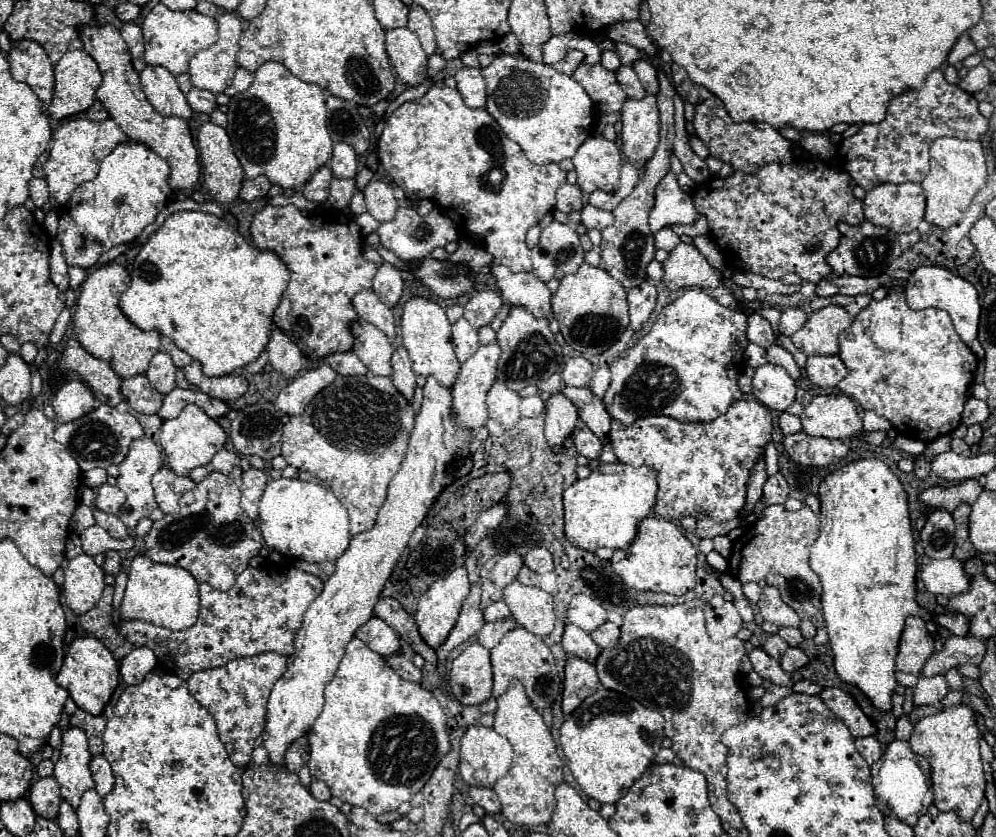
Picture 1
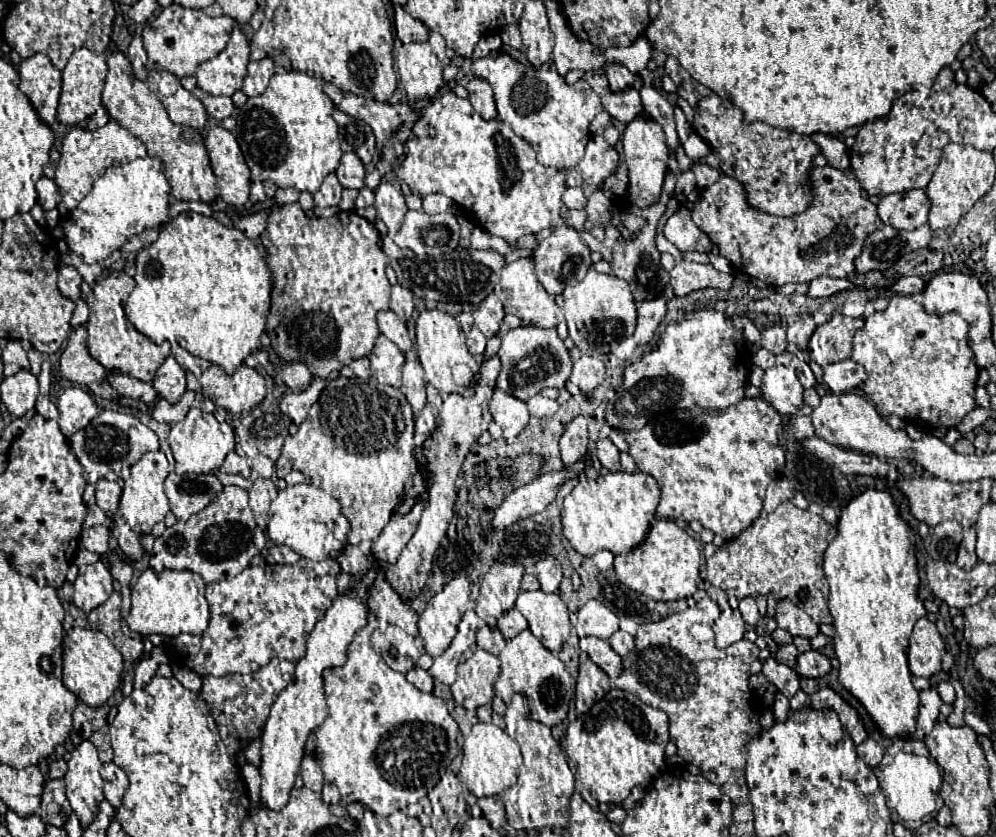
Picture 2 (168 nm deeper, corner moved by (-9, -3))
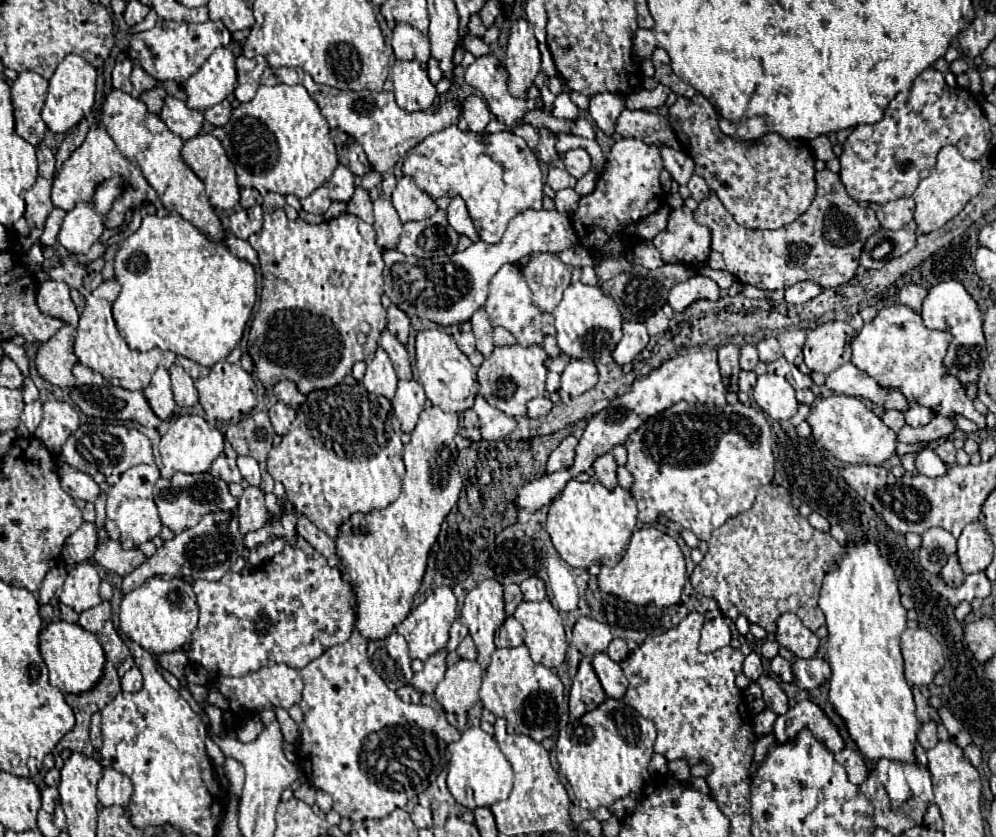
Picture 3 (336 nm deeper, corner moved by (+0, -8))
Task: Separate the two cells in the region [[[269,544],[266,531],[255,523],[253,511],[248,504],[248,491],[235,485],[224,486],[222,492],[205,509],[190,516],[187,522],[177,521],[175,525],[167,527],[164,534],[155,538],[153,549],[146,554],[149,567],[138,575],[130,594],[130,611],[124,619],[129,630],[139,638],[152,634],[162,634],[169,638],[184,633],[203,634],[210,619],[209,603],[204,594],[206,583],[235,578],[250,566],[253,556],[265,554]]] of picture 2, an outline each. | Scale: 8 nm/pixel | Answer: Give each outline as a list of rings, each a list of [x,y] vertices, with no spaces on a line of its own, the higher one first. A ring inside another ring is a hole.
[[[235,485],[224,486],[222,492],[219,492],[205,509],[190,516],[187,522],[177,521],[175,525],[167,527],[164,534],[155,538],[153,549],[146,554],[149,562],[148,569],[157,573],[168,569],[187,570],[199,574],[206,583],[231,580],[250,566],[253,556],[260,553],[265,554],[269,544],[266,531],[255,523],[253,511],[248,504],[248,491]]]
[[[146,569],[138,575],[130,594],[130,611],[125,617],[129,630],[142,638],[152,634],[176,637],[181,634],[203,634],[210,619],[210,608],[205,599],[203,578],[187,570],[163,570],[155,572]]]

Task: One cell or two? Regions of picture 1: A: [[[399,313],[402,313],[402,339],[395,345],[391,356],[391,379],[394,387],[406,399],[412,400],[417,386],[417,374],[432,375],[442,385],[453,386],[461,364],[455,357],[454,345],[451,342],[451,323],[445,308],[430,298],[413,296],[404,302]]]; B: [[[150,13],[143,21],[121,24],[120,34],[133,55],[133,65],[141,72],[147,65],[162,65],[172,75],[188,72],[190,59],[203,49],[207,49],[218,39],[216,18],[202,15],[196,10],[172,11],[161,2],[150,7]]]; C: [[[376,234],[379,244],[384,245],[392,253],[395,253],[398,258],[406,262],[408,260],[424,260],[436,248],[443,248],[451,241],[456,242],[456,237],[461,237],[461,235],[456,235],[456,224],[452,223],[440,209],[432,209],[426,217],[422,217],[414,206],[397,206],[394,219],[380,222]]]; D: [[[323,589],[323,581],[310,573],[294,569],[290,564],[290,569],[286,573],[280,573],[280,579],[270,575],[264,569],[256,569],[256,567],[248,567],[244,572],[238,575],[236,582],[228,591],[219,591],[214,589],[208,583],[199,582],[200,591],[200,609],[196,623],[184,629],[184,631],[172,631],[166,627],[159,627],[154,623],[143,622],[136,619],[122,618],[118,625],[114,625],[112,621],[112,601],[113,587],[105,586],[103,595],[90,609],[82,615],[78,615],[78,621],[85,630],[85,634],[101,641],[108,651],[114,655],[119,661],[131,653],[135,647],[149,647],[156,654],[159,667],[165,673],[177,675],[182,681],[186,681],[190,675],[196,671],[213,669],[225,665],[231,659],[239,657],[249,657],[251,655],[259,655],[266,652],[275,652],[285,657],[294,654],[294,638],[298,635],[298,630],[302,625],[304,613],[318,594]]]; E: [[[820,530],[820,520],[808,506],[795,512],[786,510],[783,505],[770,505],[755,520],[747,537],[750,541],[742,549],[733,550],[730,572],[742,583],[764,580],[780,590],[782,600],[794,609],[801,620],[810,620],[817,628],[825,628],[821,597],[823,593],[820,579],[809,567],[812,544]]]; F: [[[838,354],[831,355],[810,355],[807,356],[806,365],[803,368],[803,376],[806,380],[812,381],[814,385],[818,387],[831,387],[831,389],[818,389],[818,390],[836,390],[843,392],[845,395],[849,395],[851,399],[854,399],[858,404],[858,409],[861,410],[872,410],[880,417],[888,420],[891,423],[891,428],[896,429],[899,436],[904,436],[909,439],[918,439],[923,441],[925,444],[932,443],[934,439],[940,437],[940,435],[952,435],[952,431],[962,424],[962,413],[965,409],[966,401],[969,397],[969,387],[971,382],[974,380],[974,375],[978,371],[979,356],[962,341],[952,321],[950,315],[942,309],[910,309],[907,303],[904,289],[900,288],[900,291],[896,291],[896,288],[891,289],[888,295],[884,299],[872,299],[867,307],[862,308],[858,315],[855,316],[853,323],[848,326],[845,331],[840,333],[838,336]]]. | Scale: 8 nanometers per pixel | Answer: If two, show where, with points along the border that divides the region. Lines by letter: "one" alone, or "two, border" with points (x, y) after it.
A: two, border (400, 343), (406, 349), (411, 369), (416, 374)
B: two, border (140, 21), (144, 43), (142, 58), (147, 64)
C: one
D: two, border (116, 625), (116, 629), (134, 648)
E: one
F: two, border (838, 354), (837, 356), (845, 364), (847, 372), (835, 385), (836, 389)

